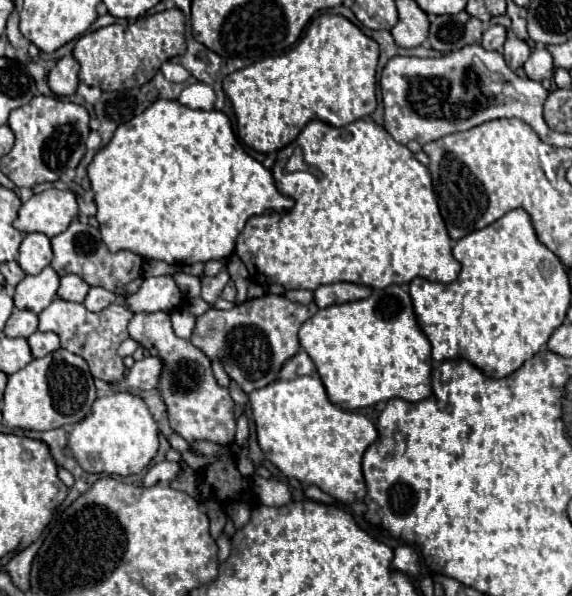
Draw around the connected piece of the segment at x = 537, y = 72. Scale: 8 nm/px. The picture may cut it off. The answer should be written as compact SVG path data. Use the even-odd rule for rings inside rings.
M537 47L531 57L527 59L527 63L523 65L525 73L529 79L533 81L543 81L543 79L551 79L553 77L553 57L545 47Z

